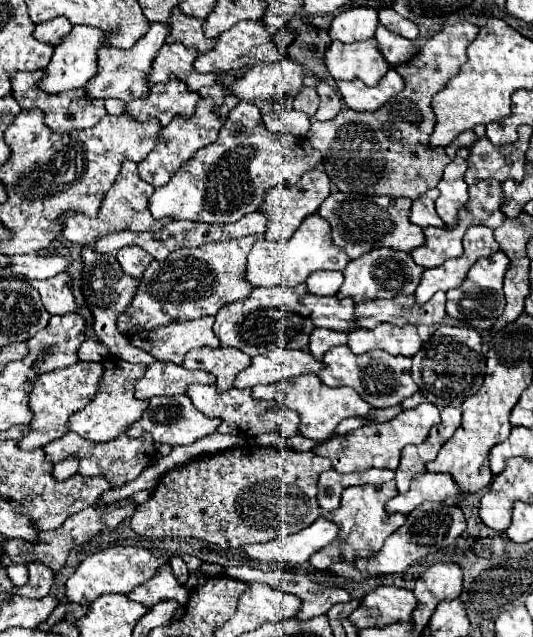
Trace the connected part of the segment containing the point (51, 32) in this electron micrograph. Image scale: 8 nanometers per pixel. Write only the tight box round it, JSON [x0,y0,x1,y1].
[34,18,70,46]

